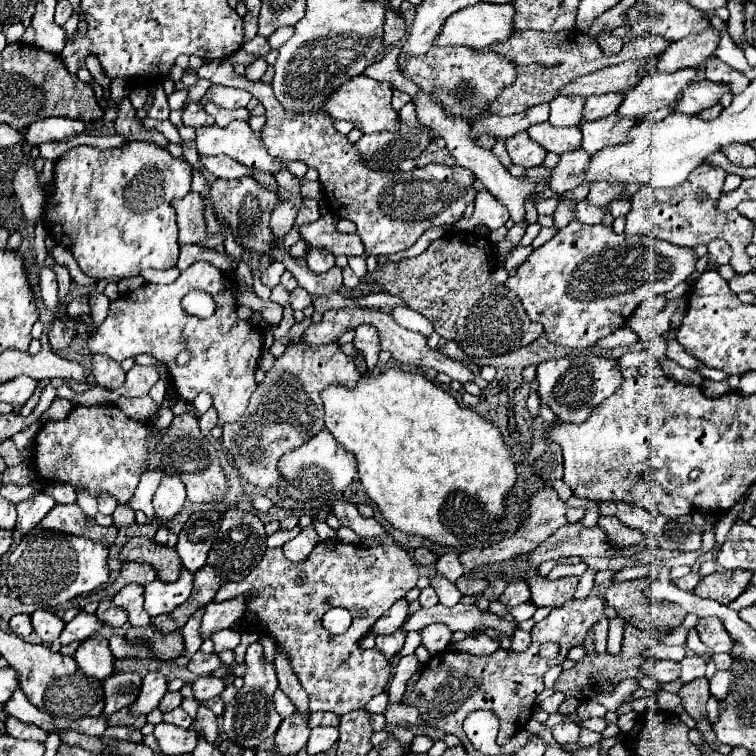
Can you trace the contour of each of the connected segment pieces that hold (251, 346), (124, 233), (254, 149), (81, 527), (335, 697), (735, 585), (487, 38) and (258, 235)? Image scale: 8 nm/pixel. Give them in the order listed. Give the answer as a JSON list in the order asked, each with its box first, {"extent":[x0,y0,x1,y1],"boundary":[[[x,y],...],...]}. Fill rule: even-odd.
[{"extent":[87,261,263,423],"boundary":[[[197,261],[189,269],[181,271],[181,275],[169,285],[145,283],[113,301],[105,321],[89,337],[87,347],[91,353],[109,355],[115,361],[141,353],[149,353],[155,359],[161,357],[181,399],[191,403],[197,393],[207,391],[213,397],[219,421],[233,423],[245,413],[249,397],[257,387],[255,369],[263,347],[263,335],[257,331],[259,327],[239,319],[235,311],[235,285],[231,283],[231,277],[207,261]],[[193,289],[201,289],[215,299],[217,309],[213,317],[201,319],[185,313],[181,299]],[[181,337],[185,337],[185,341],[181,341]],[[181,351],[191,355],[191,361],[185,367],[179,367],[175,361]]]},{"extent":[47,141,193,279],"boundary":[[[127,141],[117,149],[99,151],[79,145],[63,153],[55,163],[55,191],[47,199],[47,229],[59,245],[73,251],[81,271],[95,279],[123,279],[139,275],[143,269],[171,269],[177,265],[177,213],[171,201],[183,199],[191,191],[193,171],[185,159],[173,157],[167,149],[147,141]]]},{"extent":[195,121,283,173],"boundary":[[[231,121],[225,127],[219,127],[219,125],[203,125],[203,127],[197,127],[195,133],[197,133],[195,143],[197,143],[199,155],[205,155],[205,157],[227,155],[227,157],[243,163],[245,167],[259,169],[259,171],[265,171],[265,173],[277,173],[277,171],[283,169],[281,161],[275,159],[275,157],[271,157],[267,153],[265,145],[263,145],[263,139],[261,139],[261,133],[251,131],[251,127],[249,127],[247,121]]]},{"extent":[39,503,117,545],"boundary":[[[77,503],[71,505],[55,505],[39,523],[41,529],[53,529],[53,531],[63,531],[69,535],[79,535],[85,539],[95,539],[103,541],[107,545],[113,545],[117,537],[117,529],[111,527],[101,527],[95,523],[93,517],[87,517],[83,509]]]},{"extent":[215,539,419,713],"boundary":[[[329,539],[321,541],[311,555],[303,563],[293,563],[285,559],[283,551],[277,549],[267,549],[265,557],[259,561],[259,565],[239,583],[223,583],[221,589],[215,595],[215,601],[227,601],[231,597],[237,597],[239,593],[255,593],[249,601],[249,609],[257,615],[257,625],[255,629],[259,633],[271,635],[277,645],[287,649],[289,661],[295,669],[295,675],[299,677],[303,689],[309,695],[309,709],[311,711],[331,711],[331,713],[349,713],[353,709],[363,709],[367,701],[379,693],[385,691],[389,677],[391,677],[391,663],[381,651],[363,651],[359,647],[359,639],[367,635],[373,627],[373,623],[401,597],[407,595],[415,587],[419,579],[419,569],[415,561],[409,557],[409,553],[395,545],[395,543],[381,543],[377,547],[363,547],[363,545],[351,545],[343,543],[339,539]],[[333,607],[343,607],[351,611],[353,623],[349,631],[343,635],[331,635],[327,629],[321,625],[321,617],[333,609]]]},{"extent":[693,571,751,605],"boundary":[[[723,571],[723,573],[711,573],[699,581],[699,585],[693,589],[695,595],[719,601],[723,605],[735,601],[749,585],[751,571]]]},{"extent":[435,1,515,49],"boundary":[[[479,1],[477,5],[459,9],[457,13],[453,13],[443,29],[439,31],[437,39],[435,39],[435,47],[443,47],[443,45],[463,45],[463,47],[471,47],[471,49],[485,49],[487,45],[495,43],[495,41],[505,41],[511,35],[511,15],[515,15],[515,11],[511,9],[511,5],[497,5],[497,3],[487,3],[487,1]]]},{"extent":[211,177,279,255],"boundary":[[[253,177],[215,179],[211,183],[211,199],[213,199],[217,219],[233,231],[237,243],[251,247],[255,253],[263,253],[263,255],[269,253],[271,245],[275,243],[275,237],[269,229],[269,217],[271,217],[271,209],[279,201],[277,193],[263,189]]]}]

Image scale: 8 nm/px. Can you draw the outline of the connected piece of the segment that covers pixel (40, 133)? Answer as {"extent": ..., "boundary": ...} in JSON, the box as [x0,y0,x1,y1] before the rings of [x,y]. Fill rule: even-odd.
{"extent":[25,117,89,147],"boundary":[[[47,117],[43,121],[35,121],[35,125],[29,125],[25,133],[25,143],[31,147],[39,147],[41,143],[47,143],[47,141],[67,141],[69,137],[83,133],[87,127],[89,123],[83,123],[83,121]]]}

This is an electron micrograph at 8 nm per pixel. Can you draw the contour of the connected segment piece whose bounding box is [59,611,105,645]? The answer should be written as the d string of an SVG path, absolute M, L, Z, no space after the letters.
M83 611L65 625L59 641L61 641L61 645L67 645L71 641L83 641L83 639L91 637L93 633L97 633L103 625L105 623L97 615L89 615Z

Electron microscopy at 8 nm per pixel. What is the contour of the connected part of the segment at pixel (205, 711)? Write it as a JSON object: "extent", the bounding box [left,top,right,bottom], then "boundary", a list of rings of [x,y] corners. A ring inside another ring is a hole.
{"extent":[193,703,219,743],"boundary":[[[205,703],[199,705],[199,711],[197,711],[197,717],[193,721],[193,729],[203,729],[205,733],[205,739],[215,743],[215,739],[219,737],[219,731],[217,731],[217,717],[213,715],[213,711],[209,707],[205,707]]]}

